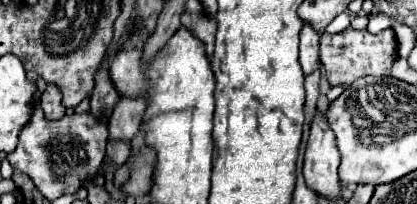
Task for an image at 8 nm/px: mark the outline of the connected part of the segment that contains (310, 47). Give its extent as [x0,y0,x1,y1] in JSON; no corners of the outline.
[299,25,319,75]

